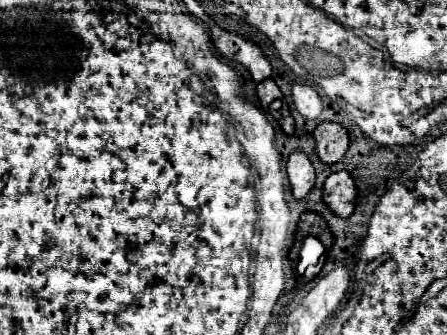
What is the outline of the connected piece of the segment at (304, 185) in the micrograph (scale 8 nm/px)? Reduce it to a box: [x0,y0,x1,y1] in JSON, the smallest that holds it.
[287,152,315,200]

